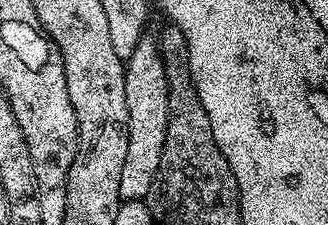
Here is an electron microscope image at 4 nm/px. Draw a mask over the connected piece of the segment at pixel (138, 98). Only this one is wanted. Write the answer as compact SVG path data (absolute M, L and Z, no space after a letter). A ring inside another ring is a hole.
M144 32L131 56L125 59L125 100L129 104L129 148L125 152L125 164L121 164L121 188L123 202L146 199L153 188L157 168L161 168L161 152L165 148L165 132L169 124L169 84L165 80L165 64L161 60L159 39L154 33Z

